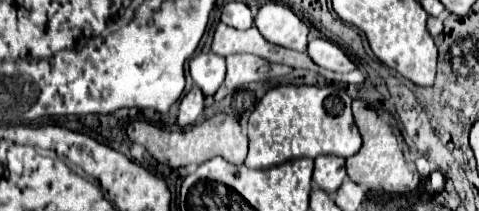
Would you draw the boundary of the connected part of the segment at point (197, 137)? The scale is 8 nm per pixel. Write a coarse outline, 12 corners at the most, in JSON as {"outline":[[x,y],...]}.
{"outline":[[224,112],[168,134],[134,120],[126,132],[170,168],[222,156],[244,164],[248,138]]}

